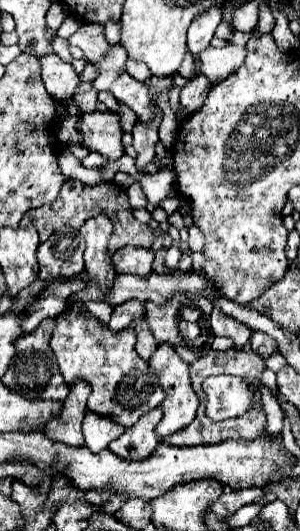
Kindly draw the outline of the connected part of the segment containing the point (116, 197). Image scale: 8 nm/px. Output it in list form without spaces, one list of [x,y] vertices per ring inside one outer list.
[[[69,179],[65,181],[57,201],[53,201],[51,205],[43,205],[43,207],[37,207],[37,209],[31,209],[27,211],[25,219],[21,225],[27,225],[33,223],[35,229],[39,231],[39,237],[41,241],[47,241],[51,233],[55,233],[55,229],[59,229],[61,225],[71,225],[73,229],[79,229],[87,219],[95,217],[95,213],[107,213],[113,221],[113,235],[109,239],[108,252],[110,256],[115,253],[115,249],[119,247],[151,247],[153,245],[153,231],[149,229],[149,225],[145,223],[139,223],[135,217],[133,217],[133,209],[129,205],[129,199],[127,199],[127,191],[115,183],[97,183],[97,185],[85,185],[77,179]]]

